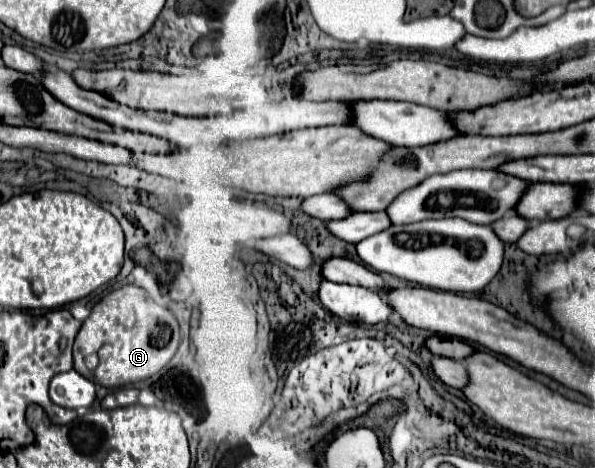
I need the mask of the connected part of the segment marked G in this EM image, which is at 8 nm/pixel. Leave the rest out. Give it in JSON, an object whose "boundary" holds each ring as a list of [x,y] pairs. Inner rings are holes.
{"boundary":[[[130,284],[106,294],[84,320],[74,342],[74,370],[94,384],[120,388],[160,372],[178,344],[180,328],[174,314],[156,304],[144,288]]]}

